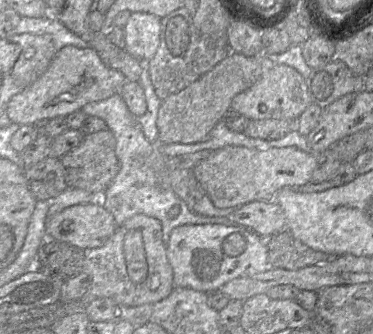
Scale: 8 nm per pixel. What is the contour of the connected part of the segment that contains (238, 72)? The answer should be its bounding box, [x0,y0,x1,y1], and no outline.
[157,45,312,144]

